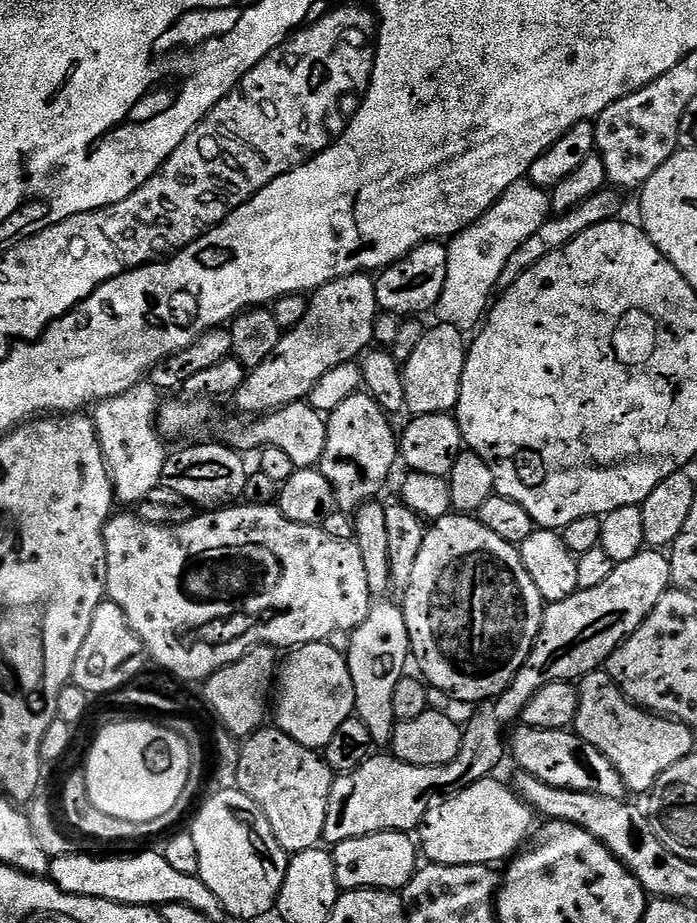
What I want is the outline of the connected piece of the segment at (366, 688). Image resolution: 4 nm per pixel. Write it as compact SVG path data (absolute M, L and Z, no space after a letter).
M384 598L373 603L366 622L352 631L352 641L348 647L348 669L354 682L356 695L355 715L370 730L373 745L391 745L392 729L398 721L394 714L394 686L406 674L404 668L410 664L408 631L404 609L399 603L391 604L391 599Z

